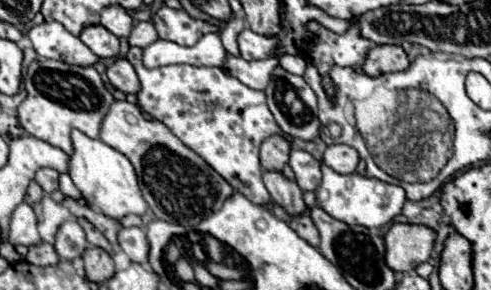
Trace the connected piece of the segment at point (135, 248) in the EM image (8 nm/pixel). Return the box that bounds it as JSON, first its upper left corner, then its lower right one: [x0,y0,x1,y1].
[119,227,149,267]

